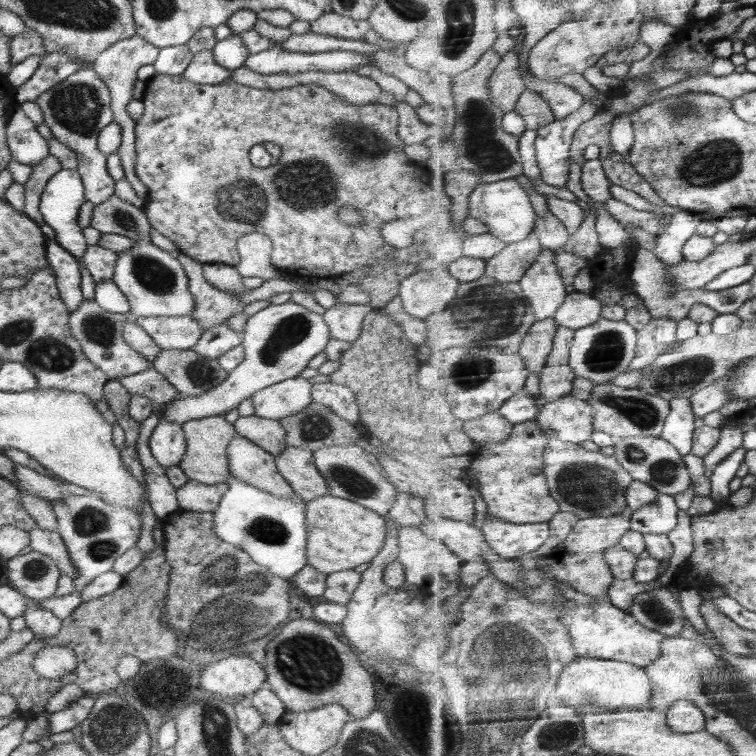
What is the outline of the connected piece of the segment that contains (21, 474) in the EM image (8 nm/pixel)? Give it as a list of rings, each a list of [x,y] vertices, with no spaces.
[[[16,464],[16,477],[18,477],[18,481],[20,481],[20,485],[22,485],[24,491],[30,491],[32,495],[48,499],[52,504],[54,504],[56,499],[62,499],[64,495],[72,495],[72,493],[78,495],[91,494],[91,492],[88,492],[86,488],[82,488],[82,486],[79,487],[70,484],[70,482],[60,484],[60,482],[53,480],[52,477],[42,476],[36,470],[20,466],[20,464]]]

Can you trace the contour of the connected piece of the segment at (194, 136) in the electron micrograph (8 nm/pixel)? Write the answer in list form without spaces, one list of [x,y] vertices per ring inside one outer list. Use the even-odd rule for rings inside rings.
[[[156,73],[152,78],[145,82],[146,90],[142,98],[144,110],[142,116],[136,121],[135,127],[135,149],[137,152],[137,164],[135,166],[138,178],[148,187],[148,198],[146,198],[146,206],[144,213],[150,221],[150,226],[155,229],[160,235],[168,238],[175,246],[193,260],[204,264],[226,264],[227,266],[236,267],[239,264],[240,258],[237,252],[237,243],[242,236],[258,232],[266,236],[272,244],[271,262],[274,267],[282,272],[286,272],[295,278],[306,277],[314,282],[324,282],[332,280],[339,275],[354,273],[357,269],[367,267],[369,272],[359,280],[359,285],[364,288],[370,298],[369,306],[372,309],[384,309],[395,297],[399,297],[399,287],[404,278],[411,276],[417,271],[417,264],[409,264],[408,262],[399,262],[393,260],[393,255],[397,249],[390,244],[386,244],[386,240],[382,238],[380,228],[386,222],[394,222],[398,218],[406,218],[408,214],[404,212],[406,208],[402,208],[406,202],[402,202],[404,192],[412,192],[420,186],[435,186],[439,188],[439,165],[419,165],[411,161],[402,152],[402,139],[398,136],[396,130],[399,124],[399,112],[395,105],[384,105],[381,103],[370,103],[364,106],[358,106],[354,103],[348,103],[344,99],[340,99],[336,93],[330,92],[326,87],[318,83],[310,83],[307,85],[296,85],[292,88],[284,88],[282,90],[266,90],[260,88],[246,88],[246,86],[238,86],[232,76],[226,78],[226,81],[220,84],[196,84],[186,80],[183,75],[170,76],[167,74]],[[264,142],[276,142],[282,148],[282,158],[278,166],[270,165],[266,168],[258,168],[251,163],[250,148],[254,145],[262,145]],[[344,204],[354,204],[358,210],[364,212],[364,216],[370,216],[370,222],[366,222],[366,230],[346,230],[346,226],[342,222],[338,222],[336,218],[336,210]]]

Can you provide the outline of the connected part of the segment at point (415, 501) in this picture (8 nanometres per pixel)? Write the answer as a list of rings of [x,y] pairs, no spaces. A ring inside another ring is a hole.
[[[398,492],[385,522],[390,521],[390,523],[396,524],[398,528],[402,526],[418,527],[422,525],[427,513],[424,498]]]

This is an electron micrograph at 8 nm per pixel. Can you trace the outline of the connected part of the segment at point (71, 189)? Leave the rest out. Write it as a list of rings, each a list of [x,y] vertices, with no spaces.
[[[62,169],[56,172],[54,176],[46,183],[40,198],[40,212],[42,213],[44,222],[52,228],[55,233],[55,240],[73,256],[77,257],[81,267],[81,292],[86,301],[94,301],[95,283],[90,274],[83,266],[83,254],[86,251],[86,238],[83,236],[82,227],[78,225],[78,212],[80,206],[85,202],[85,188],[76,169]]]

